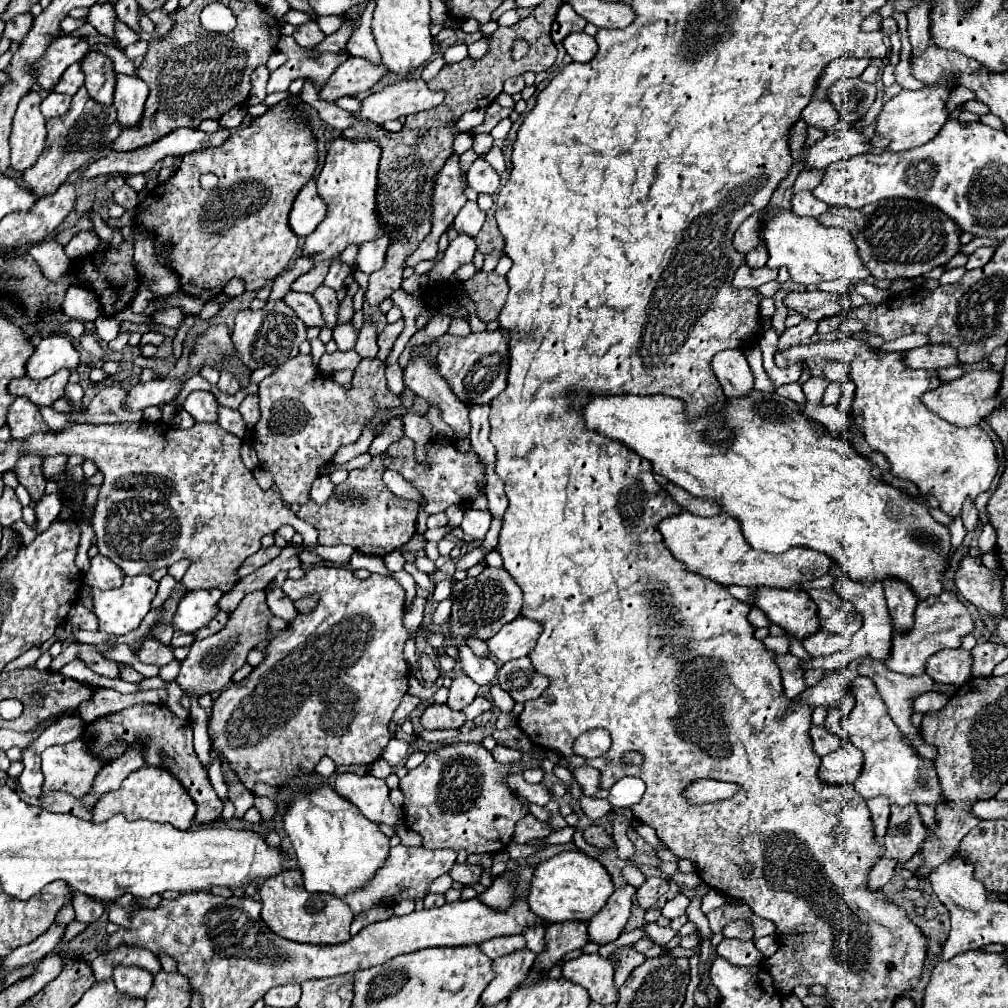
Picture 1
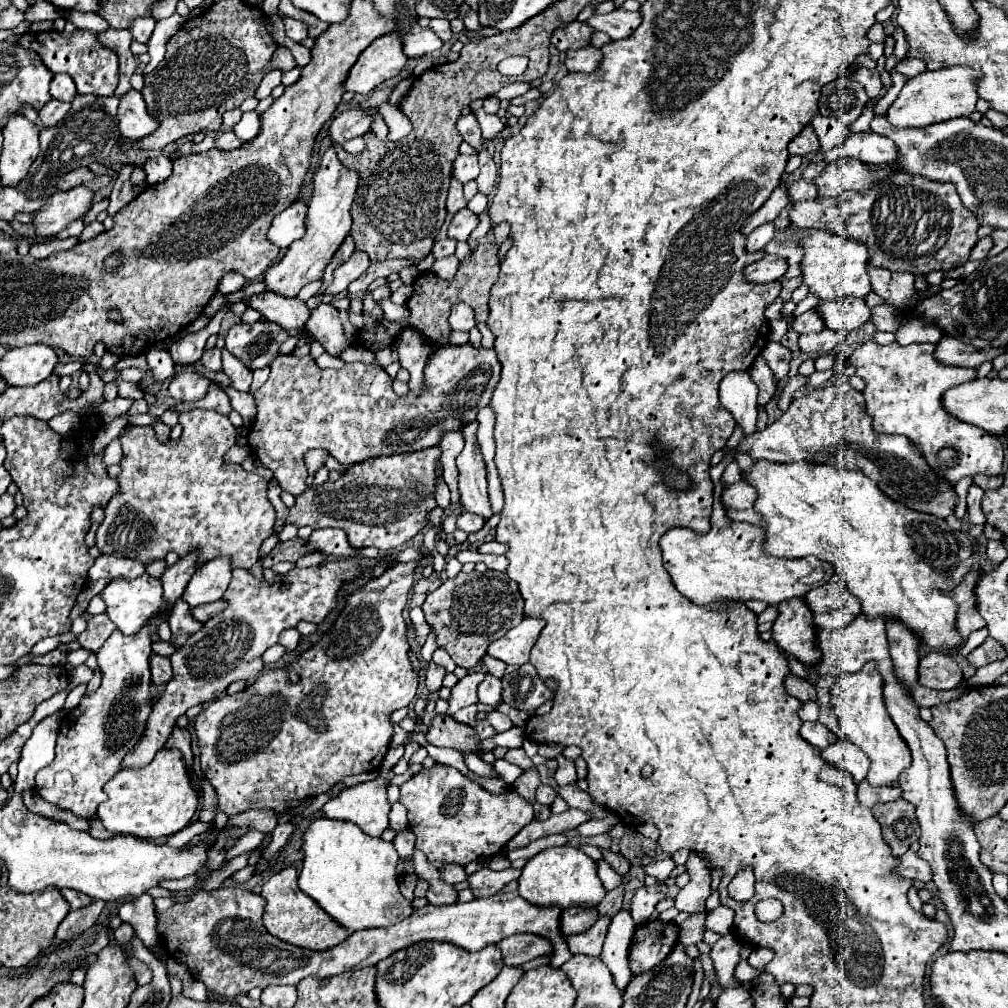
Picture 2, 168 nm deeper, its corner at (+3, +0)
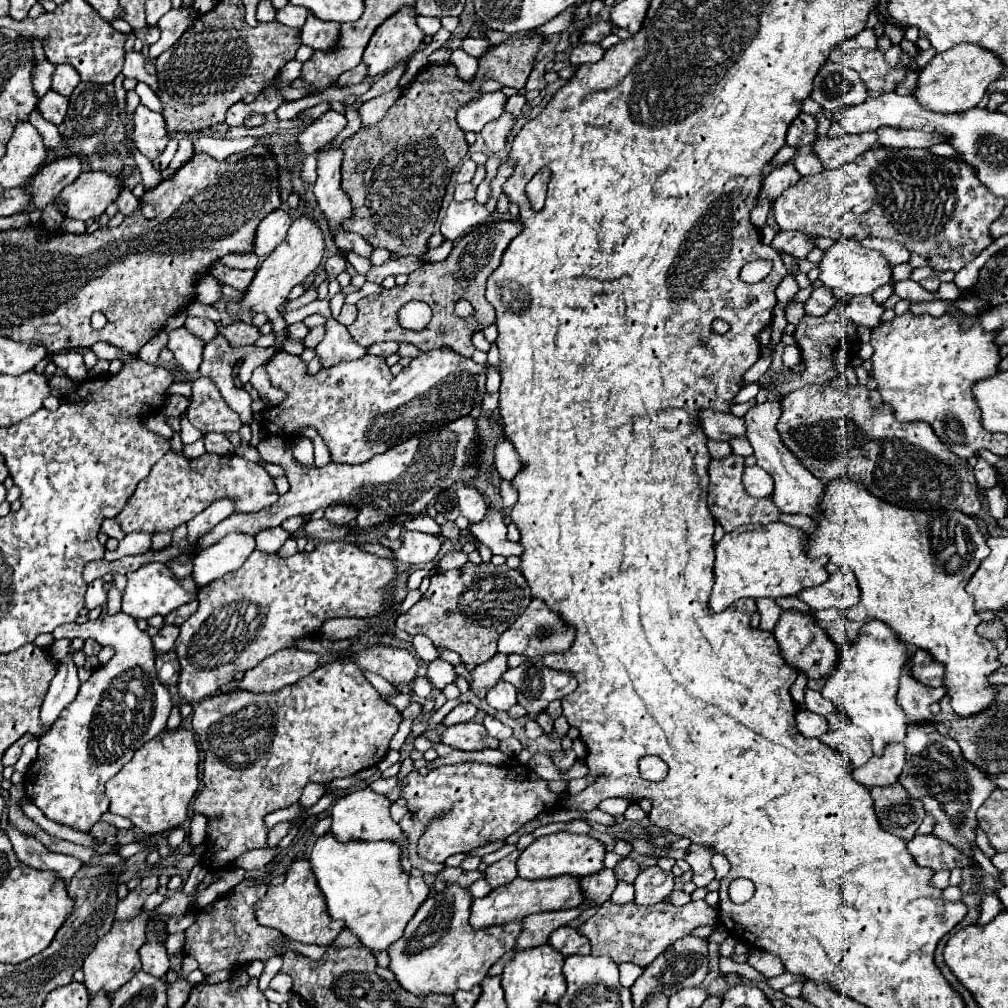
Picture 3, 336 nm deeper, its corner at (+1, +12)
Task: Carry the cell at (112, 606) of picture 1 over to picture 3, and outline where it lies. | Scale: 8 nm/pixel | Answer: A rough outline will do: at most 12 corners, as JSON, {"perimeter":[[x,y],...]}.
{"perimeter":[[165,564],[127,574],[121,612],[167,616],[195,600],[191,576]]}

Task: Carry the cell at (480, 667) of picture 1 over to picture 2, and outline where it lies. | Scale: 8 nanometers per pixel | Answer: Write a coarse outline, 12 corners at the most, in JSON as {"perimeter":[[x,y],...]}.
{"perimeter":[[485,674],[479,702],[497,708],[501,702],[501,680]]}

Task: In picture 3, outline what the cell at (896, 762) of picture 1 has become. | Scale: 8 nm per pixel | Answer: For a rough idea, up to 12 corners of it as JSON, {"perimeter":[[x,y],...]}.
{"perimeter":[[863,624],[823,698],[871,736],[875,754],[907,734],[897,704],[907,662],[893,630]]}

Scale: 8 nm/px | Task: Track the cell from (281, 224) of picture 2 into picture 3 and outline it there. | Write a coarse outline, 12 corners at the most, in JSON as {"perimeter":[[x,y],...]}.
{"perimeter":[[275,210],[259,222],[257,256],[271,254],[287,236],[291,216]]}

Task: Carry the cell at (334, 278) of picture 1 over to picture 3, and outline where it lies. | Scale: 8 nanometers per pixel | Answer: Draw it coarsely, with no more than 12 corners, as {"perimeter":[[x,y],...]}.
{"perimeter":[[325,144],[313,194],[329,230],[351,218],[341,190],[343,150]]}

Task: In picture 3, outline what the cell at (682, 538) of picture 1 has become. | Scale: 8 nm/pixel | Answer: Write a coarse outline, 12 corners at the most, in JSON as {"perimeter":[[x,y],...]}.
{"perimeter":[[745,526],[715,546],[709,606],[827,582],[807,534]]}

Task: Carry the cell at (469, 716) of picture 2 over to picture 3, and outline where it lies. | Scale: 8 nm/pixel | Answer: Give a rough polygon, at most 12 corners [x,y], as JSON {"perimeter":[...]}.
{"perimeter":[[459,704],[445,716],[445,726],[471,722],[477,708],[473,704]]}

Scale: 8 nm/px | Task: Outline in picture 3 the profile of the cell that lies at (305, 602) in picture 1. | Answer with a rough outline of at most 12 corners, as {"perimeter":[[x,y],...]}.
{"perimeter":[[347,540],[255,550],[181,624],[201,702],[325,620],[373,618],[397,566]]}

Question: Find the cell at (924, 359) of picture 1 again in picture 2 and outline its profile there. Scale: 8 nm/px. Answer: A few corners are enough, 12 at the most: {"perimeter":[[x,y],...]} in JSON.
{"perimeter":[[943,336],[935,358],[941,364],[977,368],[1005,348],[975,348]]}

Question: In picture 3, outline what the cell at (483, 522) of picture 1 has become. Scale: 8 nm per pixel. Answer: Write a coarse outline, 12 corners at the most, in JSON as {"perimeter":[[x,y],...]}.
{"perimeter":[[473,486],[457,490],[461,516],[483,520],[487,504]]}

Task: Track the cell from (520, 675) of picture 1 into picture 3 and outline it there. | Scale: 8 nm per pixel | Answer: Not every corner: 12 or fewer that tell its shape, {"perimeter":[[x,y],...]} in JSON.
{"perimeter":[[541,660],[507,670],[529,714],[543,712],[577,688],[571,672]]}

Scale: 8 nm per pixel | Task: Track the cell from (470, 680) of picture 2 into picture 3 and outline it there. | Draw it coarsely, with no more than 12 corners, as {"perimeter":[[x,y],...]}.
{"perimeter":[[495,654],[471,672],[479,698],[507,672],[507,654]]}

